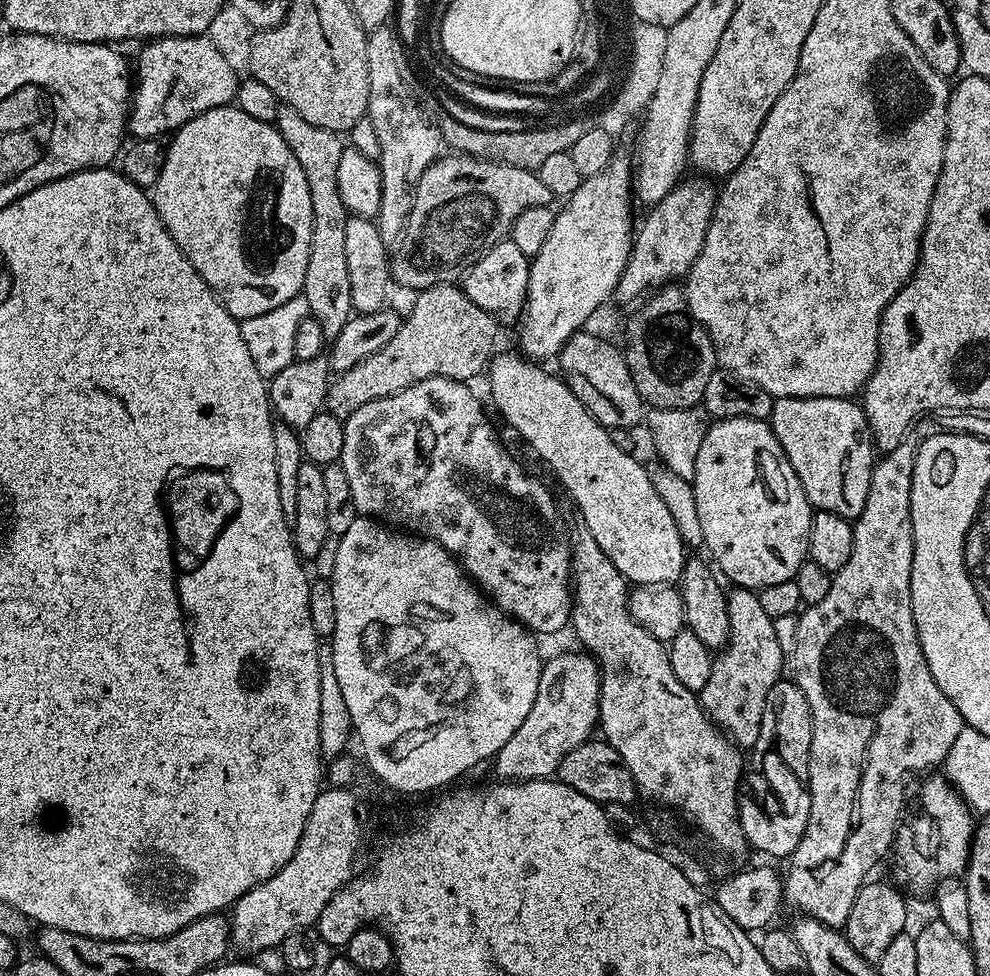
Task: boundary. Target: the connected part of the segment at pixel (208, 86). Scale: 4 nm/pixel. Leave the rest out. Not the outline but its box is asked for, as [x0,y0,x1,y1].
[127,35,238,140]

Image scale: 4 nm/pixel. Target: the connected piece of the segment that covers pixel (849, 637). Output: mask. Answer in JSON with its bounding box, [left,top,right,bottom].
[783,442,965,929]

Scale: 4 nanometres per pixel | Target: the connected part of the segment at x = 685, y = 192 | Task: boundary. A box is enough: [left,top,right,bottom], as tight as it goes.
[616,175,718,301]

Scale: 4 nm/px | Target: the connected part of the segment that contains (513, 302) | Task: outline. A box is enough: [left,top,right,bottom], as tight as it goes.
[462,238,530,325]

